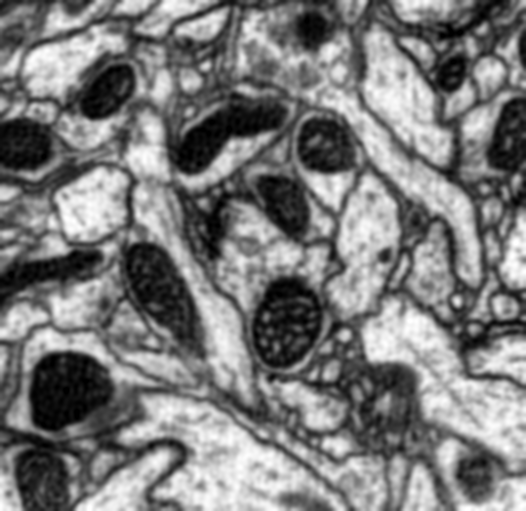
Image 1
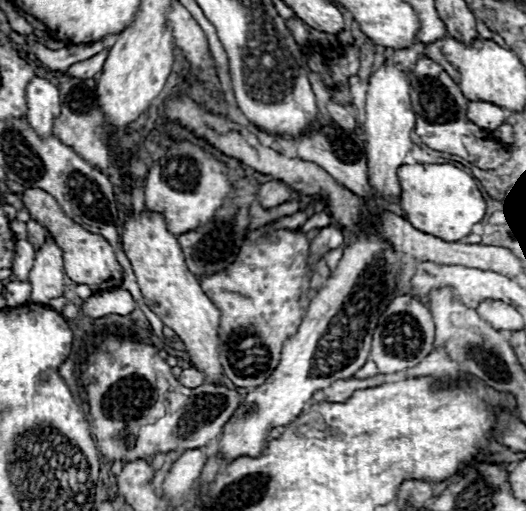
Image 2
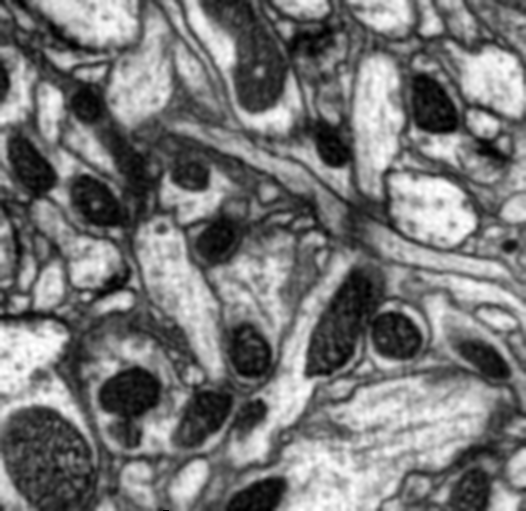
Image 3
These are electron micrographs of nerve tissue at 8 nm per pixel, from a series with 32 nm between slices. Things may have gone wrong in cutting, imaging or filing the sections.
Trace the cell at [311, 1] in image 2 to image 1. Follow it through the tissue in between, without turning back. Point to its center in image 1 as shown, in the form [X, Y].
[201, 30]

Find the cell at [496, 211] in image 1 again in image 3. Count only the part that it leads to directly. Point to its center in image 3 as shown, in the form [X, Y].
[44, 249]

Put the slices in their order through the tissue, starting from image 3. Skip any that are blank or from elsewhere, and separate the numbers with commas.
3, 2, 1

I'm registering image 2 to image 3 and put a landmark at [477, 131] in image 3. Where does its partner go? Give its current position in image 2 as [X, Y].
[480, 121]

